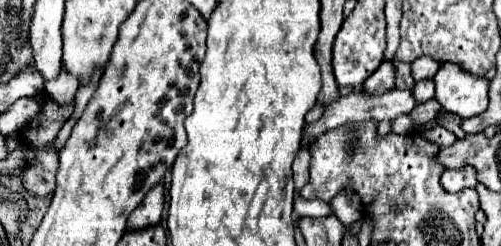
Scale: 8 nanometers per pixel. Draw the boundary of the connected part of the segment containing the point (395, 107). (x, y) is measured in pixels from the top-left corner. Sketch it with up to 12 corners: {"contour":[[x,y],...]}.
{"contour":[[411,90],[351,92],[307,124],[301,148],[323,132],[393,120],[417,106]]}

